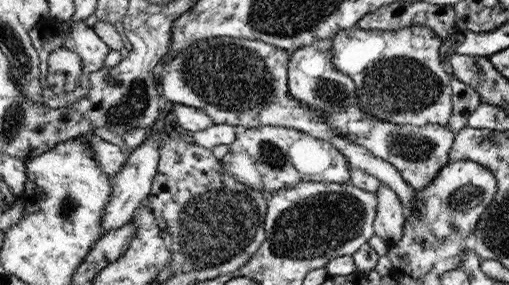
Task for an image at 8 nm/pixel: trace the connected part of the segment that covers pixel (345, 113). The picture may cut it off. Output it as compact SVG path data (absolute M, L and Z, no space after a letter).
M324 39L291 52L291 95L300 103L306 103L310 109L326 113L327 122L332 125L332 129L348 135L352 141L363 145L374 156L395 165L412 188L418 191L430 186L438 178L442 168L451 161L450 152L455 142L455 130L440 124L418 127L392 124L388 120L368 116L359 106L360 90L356 88L354 81L334 67L333 51L332 39Z

